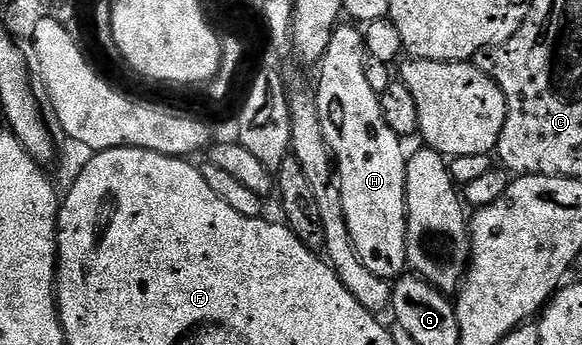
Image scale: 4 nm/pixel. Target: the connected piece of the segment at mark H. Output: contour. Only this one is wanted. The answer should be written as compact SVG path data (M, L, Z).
M343 22L334 31L332 41L328 41L328 49L324 53L318 75L318 108L320 109L320 125L324 129L326 146L330 149L333 162L336 164L336 182L342 192L342 208L348 221L348 233L352 237L352 245L364 261L364 266L372 269L376 277L398 278L407 270L406 262L406 161L407 152L402 152L403 140L388 125L382 112L382 100L368 85L366 72L366 36L353 22Z

